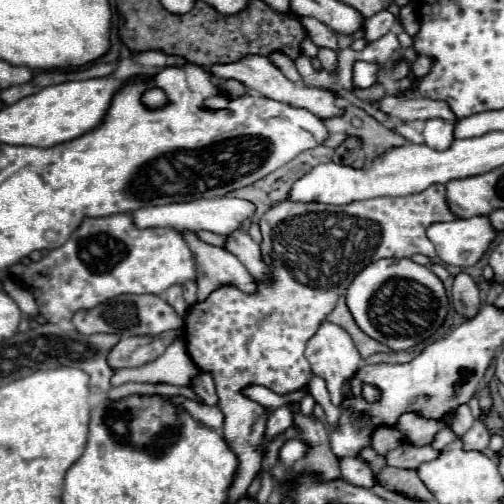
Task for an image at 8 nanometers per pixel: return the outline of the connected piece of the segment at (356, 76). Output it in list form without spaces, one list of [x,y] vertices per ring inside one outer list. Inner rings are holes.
[[[354,62],[352,68],[352,88],[354,90],[364,90],[370,88],[378,82],[378,72],[380,72],[380,64],[376,62]]]

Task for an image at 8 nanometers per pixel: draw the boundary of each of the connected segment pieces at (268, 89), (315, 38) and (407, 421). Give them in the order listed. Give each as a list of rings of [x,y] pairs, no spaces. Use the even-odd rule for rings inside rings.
[[[248,54],[236,62],[228,62],[228,64],[214,64],[210,66],[210,74],[214,74],[216,80],[226,80],[226,78],[236,78],[240,82],[244,82],[252,92],[264,96],[264,98],[272,98],[284,104],[290,104],[294,108],[306,108],[312,114],[316,114],[318,118],[330,118],[330,116],[338,116],[342,114],[342,110],[334,104],[336,96],[334,92],[328,90],[320,90],[320,88],[308,88],[308,86],[300,86],[290,82],[280,70],[274,68],[274,64],[266,58],[266,56],[258,56],[258,54]]]
[[[298,16],[298,20],[302,20],[302,28],[306,28],[306,32],[310,32],[308,38],[310,38],[316,46],[324,46],[324,48],[338,50],[336,34],[334,34],[326,24],[322,24],[320,20],[310,18],[310,16]]]
[[[402,414],[398,420],[398,430],[404,432],[408,436],[408,440],[416,446],[424,446],[430,444],[434,434],[446,426],[446,420],[426,420],[422,416],[414,416],[414,414]]]

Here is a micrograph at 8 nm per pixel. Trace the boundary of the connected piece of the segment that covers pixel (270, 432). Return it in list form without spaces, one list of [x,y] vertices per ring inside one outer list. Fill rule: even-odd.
[[[290,404],[278,408],[278,410],[272,410],[268,414],[268,420],[266,420],[266,432],[264,432],[264,442],[270,442],[274,440],[276,436],[284,434],[288,428],[292,426],[292,410],[290,410]]]

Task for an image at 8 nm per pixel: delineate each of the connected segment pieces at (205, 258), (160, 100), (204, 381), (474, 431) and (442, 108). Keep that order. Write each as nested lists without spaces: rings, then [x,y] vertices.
[[[184,232],[182,236],[188,242],[190,250],[194,252],[198,264],[198,280],[196,280],[198,302],[206,300],[210,292],[214,292],[214,288],[226,284],[234,284],[234,288],[246,294],[254,294],[258,290],[256,280],[250,276],[250,272],[242,266],[242,262],[234,254],[198,240],[194,232]]]
[[[146,88],[146,90],[142,92],[142,104],[144,104],[146,108],[154,110],[154,108],[166,106],[166,104],[168,104],[168,98],[166,98],[166,94],[162,92],[162,88]]]
[[[200,372],[196,378],[194,378],[194,392],[210,406],[218,406],[218,396],[216,396],[216,390],[214,390],[214,380],[210,374],[206,372]]]
[[[476,420],[472,428],[464,434],[464,448],[466,450],[484,450],[490,442],[490,432],[482,420]]]
[[[384,96],[380,100],[382,112],[386,112],[392,118],[400,118],[402,122],[412,120],[430,120],[430,118],[442,118],[442,120],[458,120],[452,112],[452,108],[446,102],[430,100],[430,98],[418,98],[418,96]]]

